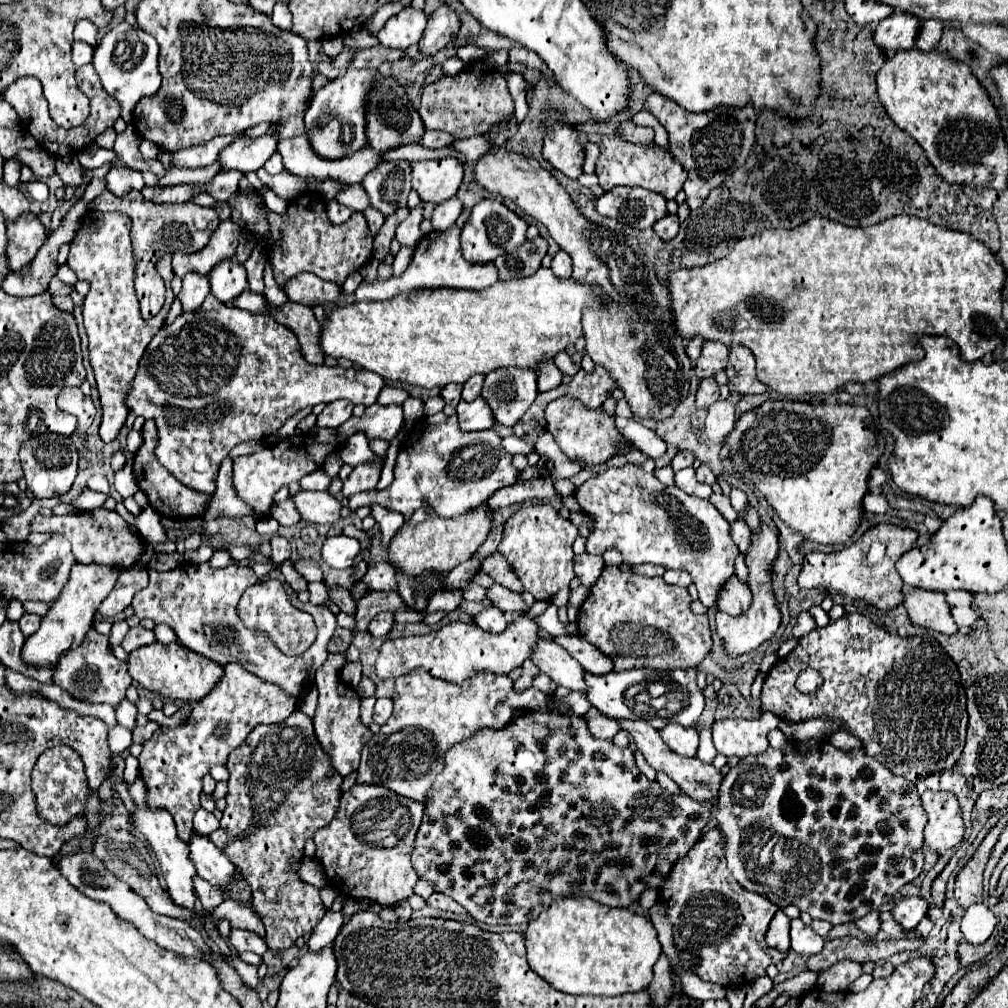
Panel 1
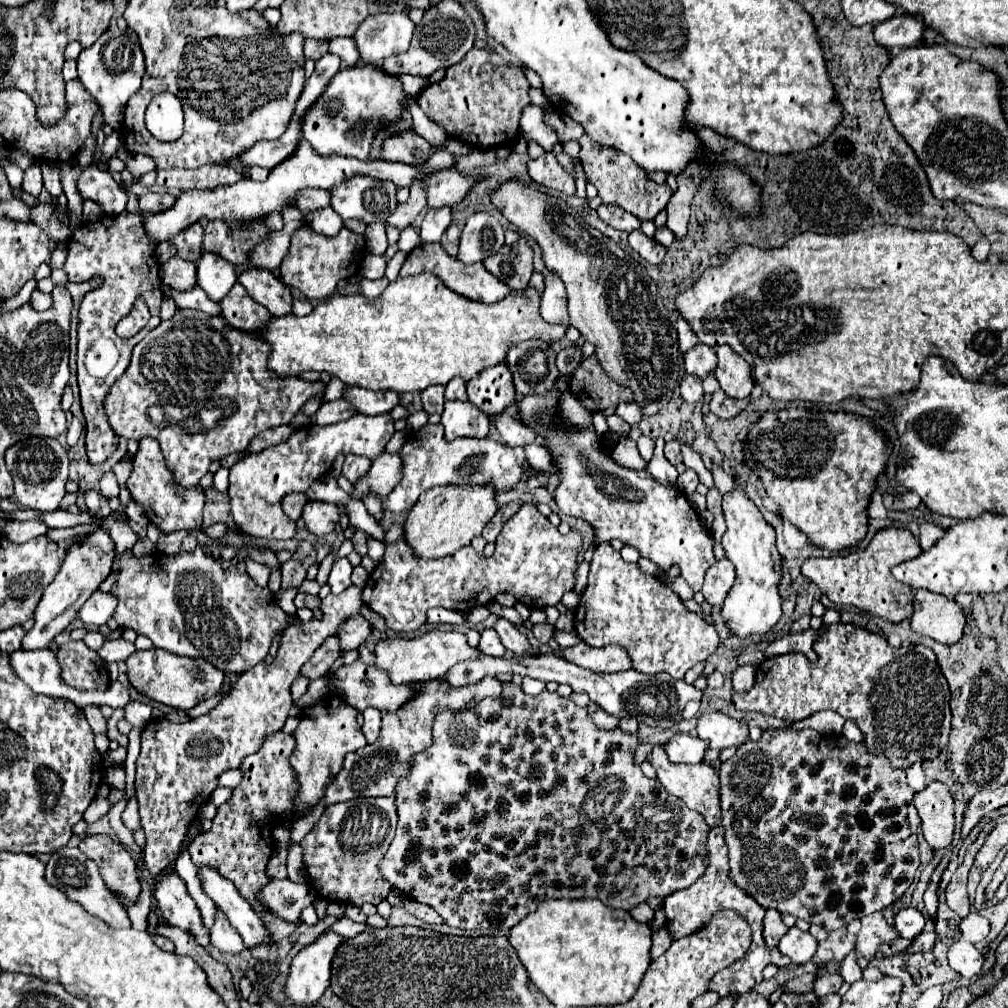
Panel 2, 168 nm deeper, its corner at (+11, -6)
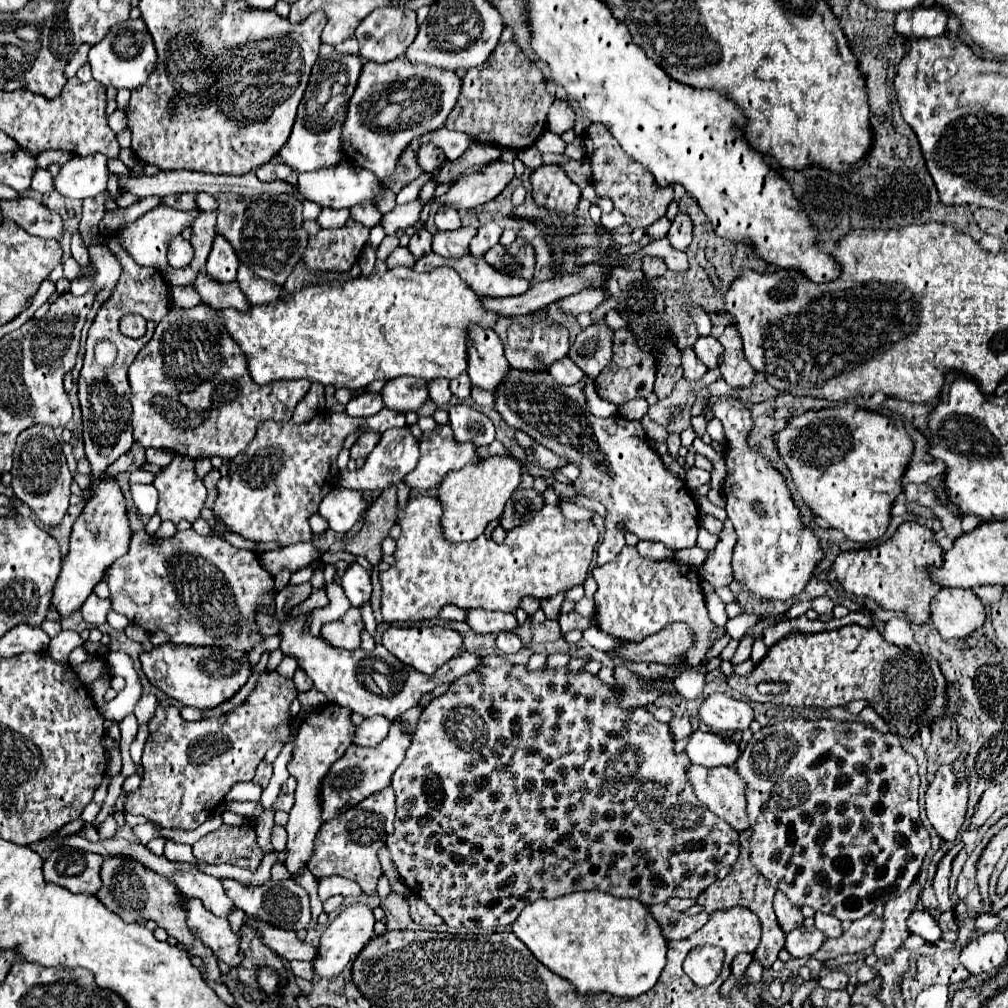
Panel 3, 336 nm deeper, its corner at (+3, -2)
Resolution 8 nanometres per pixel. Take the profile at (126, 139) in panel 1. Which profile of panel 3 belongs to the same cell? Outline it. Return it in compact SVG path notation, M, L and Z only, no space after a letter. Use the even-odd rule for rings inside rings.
M215 194L217 208L217 234L221 234L237 252L239 260L247 264L263 280L279 286L285 284L289 272L299 264L307 246L307 232L301 228L301 198L299 196L237 196Z

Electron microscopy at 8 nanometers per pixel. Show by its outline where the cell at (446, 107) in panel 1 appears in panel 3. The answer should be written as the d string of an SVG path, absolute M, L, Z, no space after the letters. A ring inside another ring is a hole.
M515 42L499 44L481 66L467 70L461 94L447 116L445 128L467 132L475 142L521 150L535 144L541 136L553 100L555 98L545 90L543 74L527 60L519 46Z

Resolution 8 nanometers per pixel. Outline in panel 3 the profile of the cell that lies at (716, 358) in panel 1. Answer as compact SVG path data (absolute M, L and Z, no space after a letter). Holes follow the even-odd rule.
M703 336L693 344L693 350L697 354L697 358L707 366L707 368L717 368L719 366L719 358L723 354L723 346L717 338L713 336Z

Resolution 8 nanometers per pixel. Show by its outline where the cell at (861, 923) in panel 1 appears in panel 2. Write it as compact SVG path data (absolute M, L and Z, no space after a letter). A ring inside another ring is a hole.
M851 952L843 962L841 962L841 976L845 978L847 984L853 984L863 978L863 970L857 966L857 952Z

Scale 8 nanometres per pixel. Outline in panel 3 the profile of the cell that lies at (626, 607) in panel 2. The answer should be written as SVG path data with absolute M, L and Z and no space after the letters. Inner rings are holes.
M625 546L615 560L591 572L599 590L595 592L595 618L599 630L621 640L643 640L657 634L673 622L683 622L695 632L695 646L687 652L685 670L697 668L705 652L725 634L717 628L705 608L701 580L695 576L695 566L679 566L673 560L647 560L639 556L635 546Z

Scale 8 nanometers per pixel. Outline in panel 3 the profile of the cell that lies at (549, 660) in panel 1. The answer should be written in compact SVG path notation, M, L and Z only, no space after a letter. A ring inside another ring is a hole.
M469 610L467 624L479 634L489 634L489 632L497 634L497 632L515 632L517 630L517 620L509 612Z

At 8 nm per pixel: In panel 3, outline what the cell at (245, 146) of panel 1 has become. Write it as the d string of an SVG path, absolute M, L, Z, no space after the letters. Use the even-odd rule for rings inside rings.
M333 52L327 58L319 58L313 64L309 86L301 100L301 110L295 118L295 126L291 130L289 140L277 152L277 160L291 166L297 172L319 170L323 166L335 164L341 156L341 124L347 112L347 100L355 90L363 60L351 54Z

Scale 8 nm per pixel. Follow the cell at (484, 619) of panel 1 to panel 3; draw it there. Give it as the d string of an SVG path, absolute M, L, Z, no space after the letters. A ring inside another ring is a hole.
M499 632L497 634L497 648L503 654L515 654L521 648L521 640L513 632Z

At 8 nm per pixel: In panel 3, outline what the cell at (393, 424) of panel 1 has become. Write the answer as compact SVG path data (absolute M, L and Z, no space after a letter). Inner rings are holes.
M383 408L379 414L369 418L351 418L345 412L321 412L311 422L295 424L295 422L273 422L267 420L259 424L259 432L255 440L239 454L235 460L231 460L229 474L223 476L217 484L219 496L215 500L213 514L221 518L225 526L229 526L233 532L241 534L247 540L259 540L259 542L281 542L281 546L297 544L297 542L309 542L313 538L313 532L309 528L309 516L317 512L319 500L337 488L339 484L339 468L337 468L337 454L343 448L343 440L353 432L387 432L391 428L403 428L405 426L405 414L395 412L389 408Z

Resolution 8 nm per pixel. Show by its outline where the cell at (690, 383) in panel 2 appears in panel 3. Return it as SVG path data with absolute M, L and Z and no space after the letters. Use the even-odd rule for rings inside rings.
M687 348L683 352L683 370L685 370L685 378L687 380L701 380L701 376L707 372L705 364L701 364L695 356L695 352L691 348Z

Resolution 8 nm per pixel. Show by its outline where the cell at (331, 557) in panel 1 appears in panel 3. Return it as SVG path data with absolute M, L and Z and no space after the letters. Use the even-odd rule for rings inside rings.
M353 562L347 572L341 578L341 588L345 590L345 596L349 598L351 606L361 606L371 598L371 578L363 566Z

